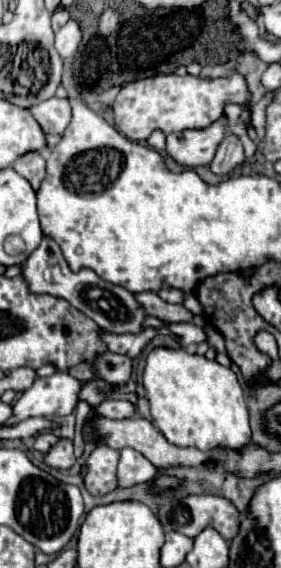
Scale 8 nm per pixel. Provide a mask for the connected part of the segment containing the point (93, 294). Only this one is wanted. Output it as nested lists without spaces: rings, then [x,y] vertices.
[[[43,238],[41,244],[31,252],[31,256],[25,260],[21,266],[21,276],[29,284],[29,292],[33,294],[49,294],[55,298],[67,300],[73,308],[89,316],[93,322],[97,322],[99,328],[111,334],[139,334],[143,330],[143,322],[147,318],[145,308],[137,302],[135,294],[121,288],[113,286],[111,282],[105,282],[93,270],[81,270],[81,272],[71,272],[59,246],[51,238]]]

